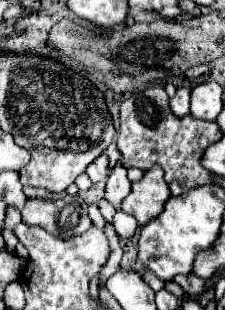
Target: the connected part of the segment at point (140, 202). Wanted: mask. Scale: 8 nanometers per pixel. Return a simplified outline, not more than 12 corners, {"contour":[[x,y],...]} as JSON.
{"contour":[[154,165],[132,183],[122,211],[140,227],[162,213],[170,197],[164,171]]}

